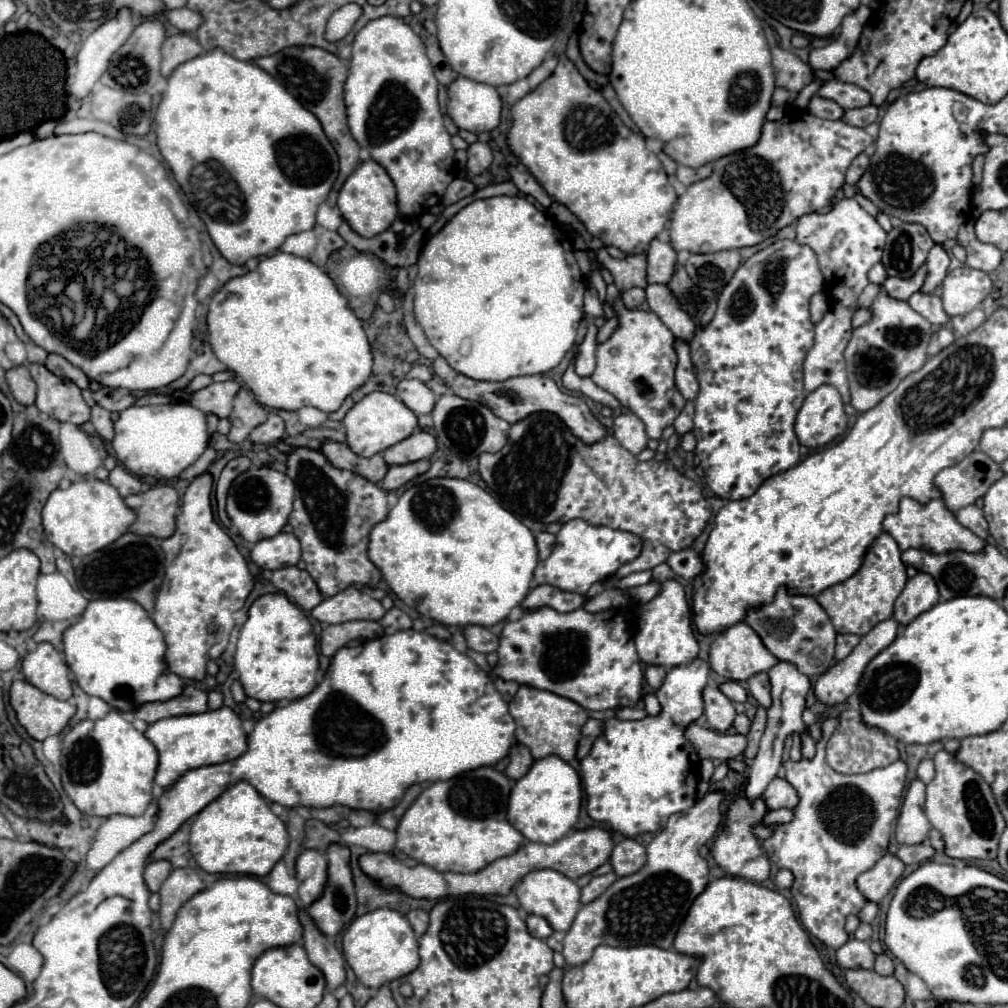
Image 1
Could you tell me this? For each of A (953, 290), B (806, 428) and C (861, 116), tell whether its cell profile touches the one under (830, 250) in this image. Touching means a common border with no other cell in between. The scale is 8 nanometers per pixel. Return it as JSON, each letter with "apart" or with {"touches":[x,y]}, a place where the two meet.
{"A":"apart","B":{"touches":[833,387]},"C":"apart"}

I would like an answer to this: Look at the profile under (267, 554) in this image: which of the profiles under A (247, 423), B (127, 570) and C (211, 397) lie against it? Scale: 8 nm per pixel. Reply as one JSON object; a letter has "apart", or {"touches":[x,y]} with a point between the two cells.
{"A":"apart","B":"apart","C":"apart"}

